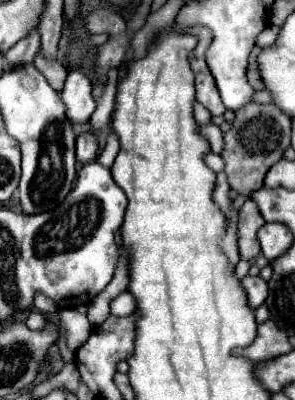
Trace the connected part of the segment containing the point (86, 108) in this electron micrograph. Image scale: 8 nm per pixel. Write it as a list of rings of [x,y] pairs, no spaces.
[[[81,64],[73,72],[69,72],[65,90],[61,94],[61,100],[67,104],[67,116],[73,124],[87,122],[95,110],[95,100],[91,96],[91,76],[89,76],[91,64]]]

